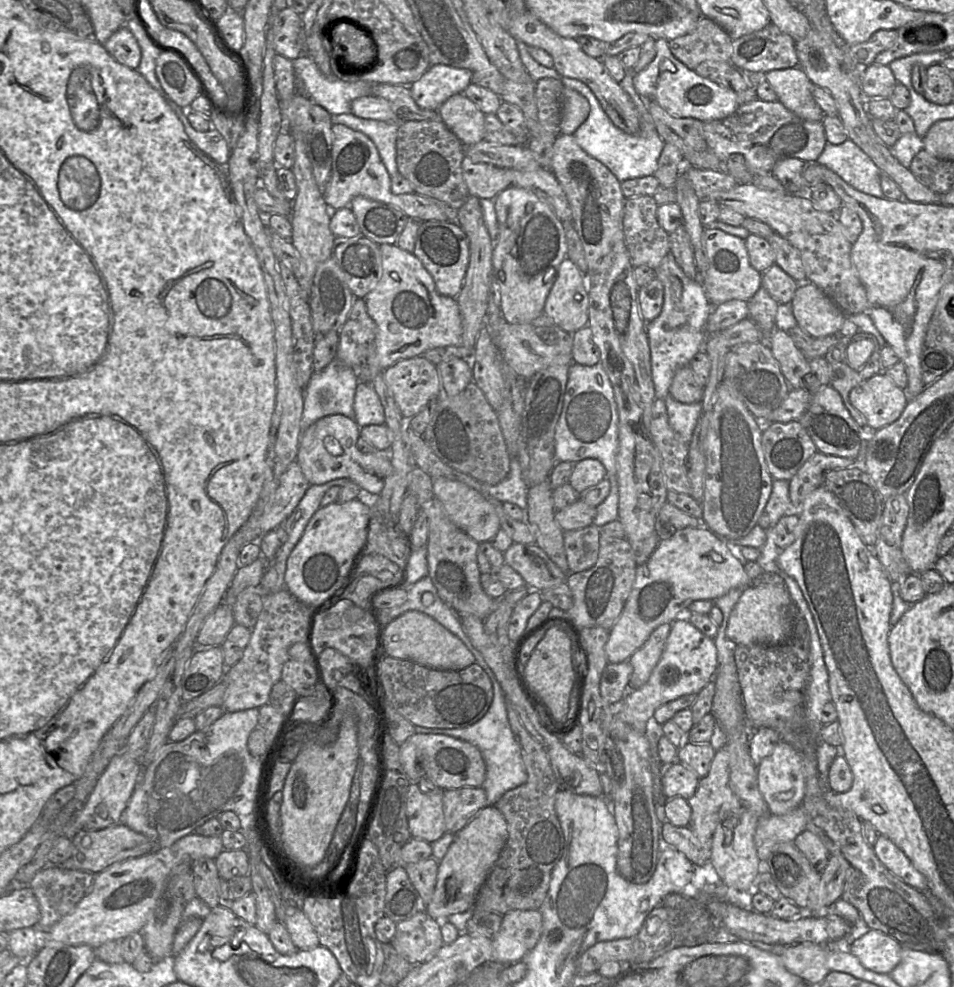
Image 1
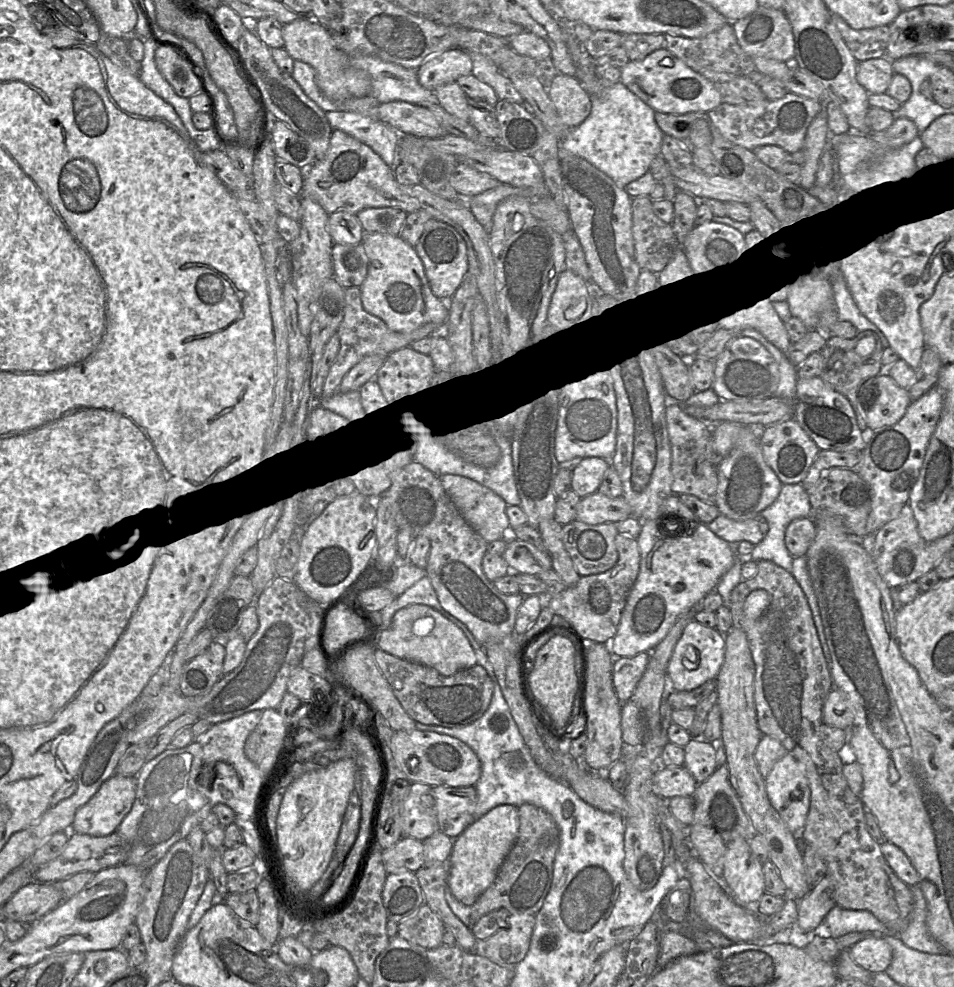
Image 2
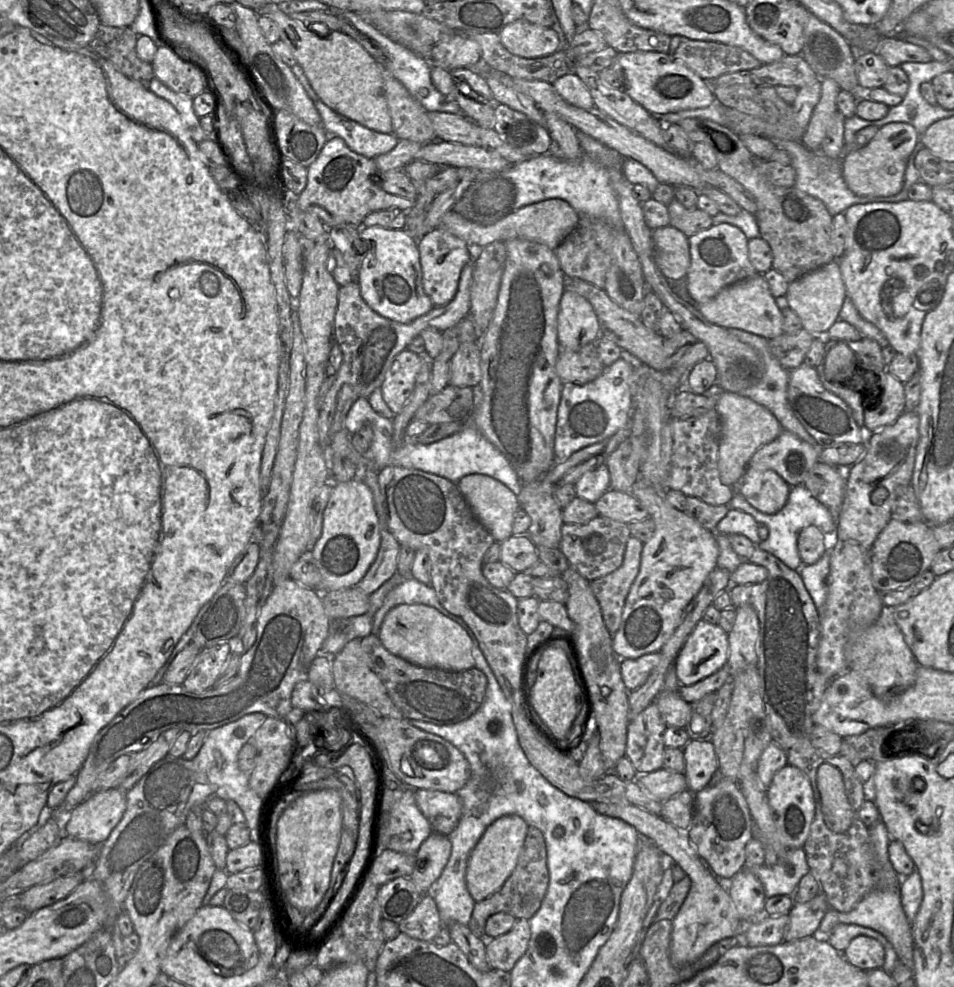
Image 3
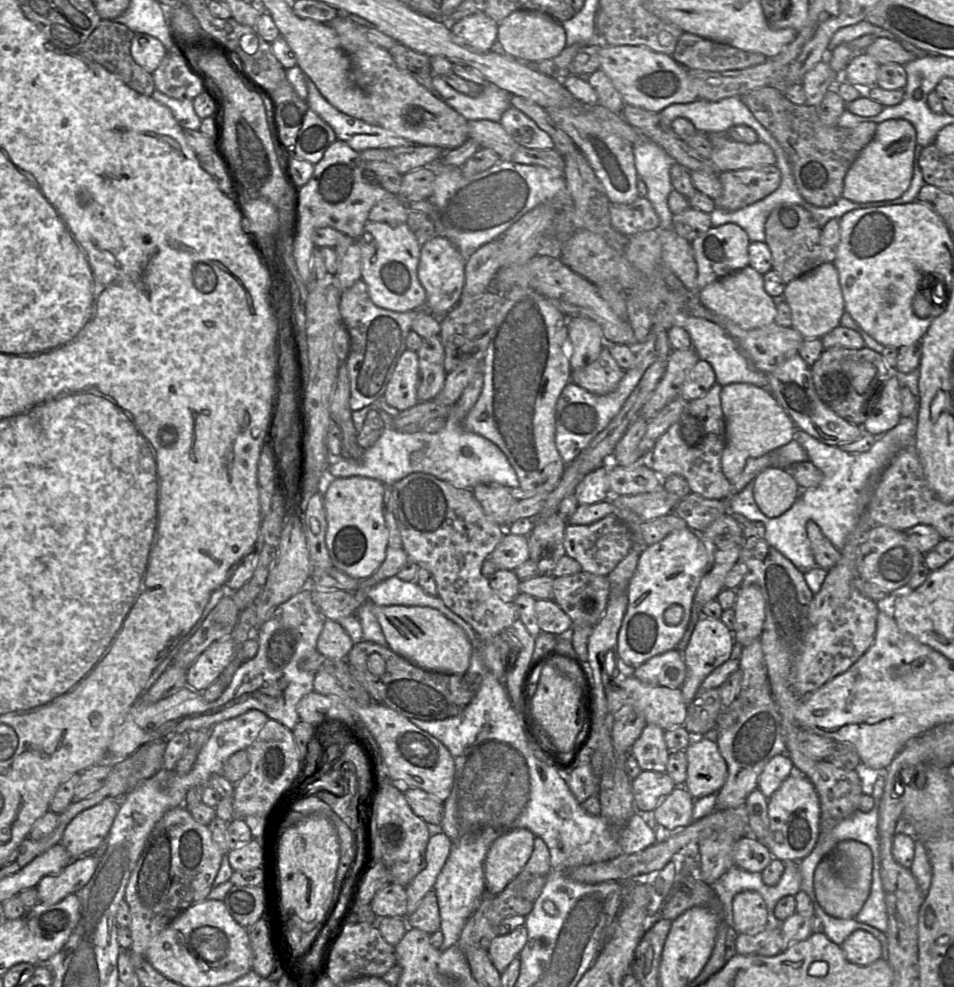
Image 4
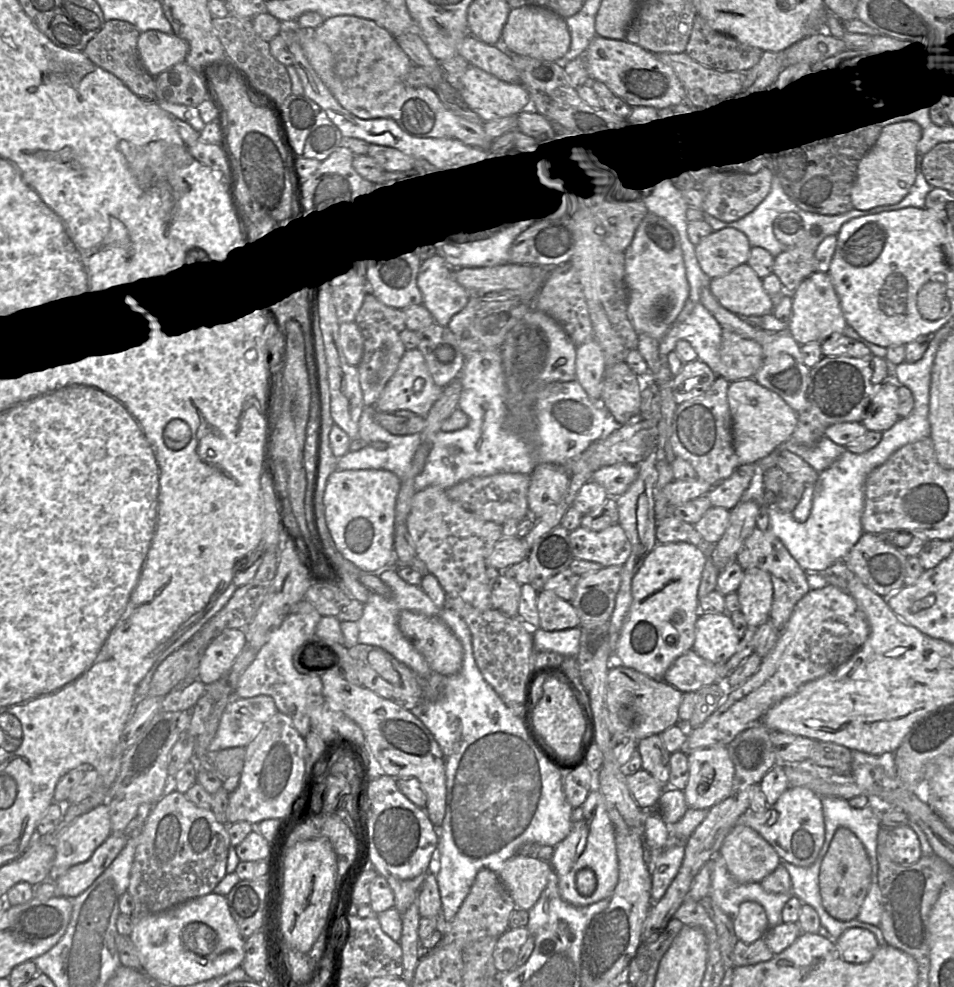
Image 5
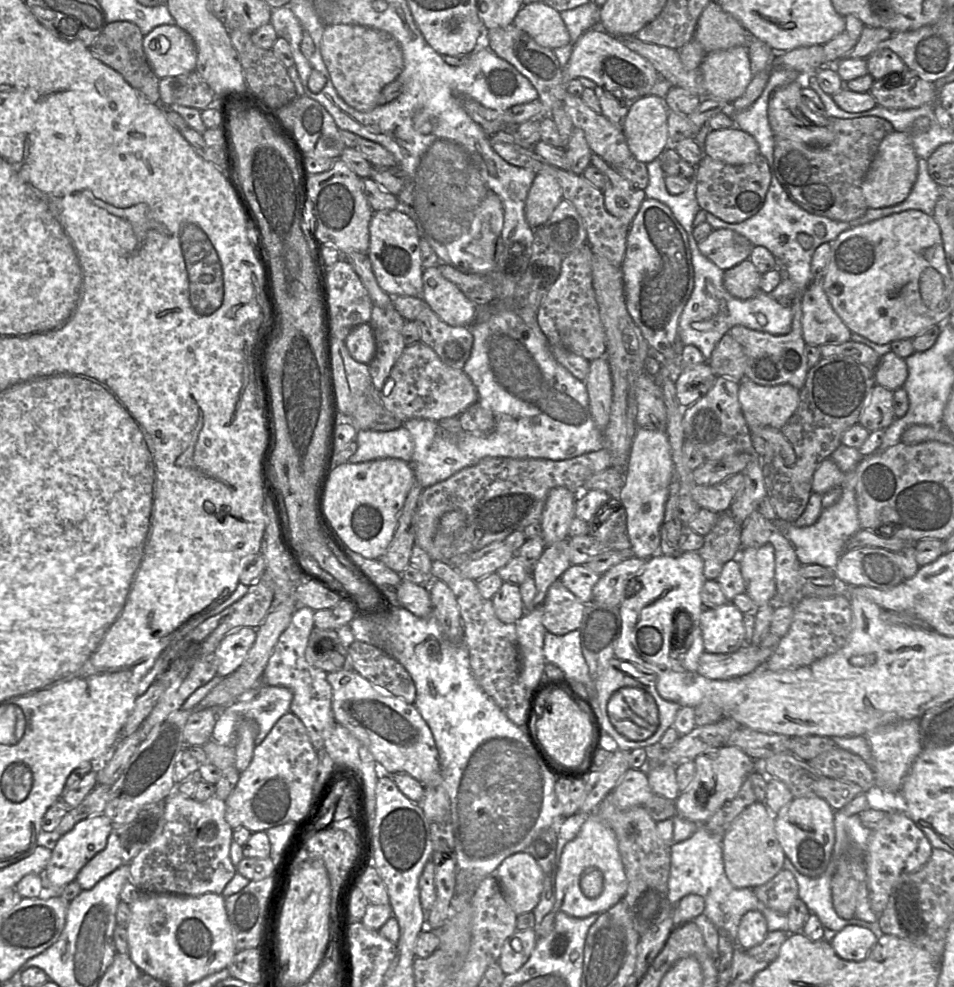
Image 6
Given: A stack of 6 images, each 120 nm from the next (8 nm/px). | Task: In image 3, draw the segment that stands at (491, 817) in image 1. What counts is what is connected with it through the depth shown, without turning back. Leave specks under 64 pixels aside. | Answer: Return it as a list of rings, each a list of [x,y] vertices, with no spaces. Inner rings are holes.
[[[506,815],[487,827],[472,850],[466,871],[466,884],[477,903],[496,893],[514,871],[522,850],[529,825],[518,815]]]

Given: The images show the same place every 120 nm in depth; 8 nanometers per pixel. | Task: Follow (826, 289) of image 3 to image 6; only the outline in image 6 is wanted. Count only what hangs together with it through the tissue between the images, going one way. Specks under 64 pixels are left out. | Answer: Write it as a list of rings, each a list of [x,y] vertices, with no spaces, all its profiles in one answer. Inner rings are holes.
[[[813,280],[801,297],[802,334],[806,345],[820,347],[851,340],[852,332],[834,311],[822,280]]]

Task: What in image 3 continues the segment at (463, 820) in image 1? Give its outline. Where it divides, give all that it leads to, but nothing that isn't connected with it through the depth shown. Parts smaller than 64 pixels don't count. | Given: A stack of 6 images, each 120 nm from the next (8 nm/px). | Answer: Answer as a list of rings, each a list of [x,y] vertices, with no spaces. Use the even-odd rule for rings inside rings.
[[[417,789],[415,801],[429,821],[432,832],[449,835],[457,826],[462,815],[462,801],[457,793],[432,789]]]

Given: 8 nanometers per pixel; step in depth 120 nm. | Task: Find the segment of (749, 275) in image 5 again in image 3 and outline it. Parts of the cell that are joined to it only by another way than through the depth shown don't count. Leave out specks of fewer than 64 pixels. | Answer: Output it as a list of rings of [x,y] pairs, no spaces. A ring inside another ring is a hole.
[[[760,273],[723,288],[713,299],[697,307],[709,322],[725,329],[744,330],[768,340],[784,333],[781,310]]]

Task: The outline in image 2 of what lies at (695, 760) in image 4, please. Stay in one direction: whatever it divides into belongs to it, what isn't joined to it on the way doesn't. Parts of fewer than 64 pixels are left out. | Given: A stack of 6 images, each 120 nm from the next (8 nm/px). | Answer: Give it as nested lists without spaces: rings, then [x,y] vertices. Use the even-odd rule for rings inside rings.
[[[692,737],[684,746],[684,766],[698,784],[707,780],[717,769],[717,743]]]

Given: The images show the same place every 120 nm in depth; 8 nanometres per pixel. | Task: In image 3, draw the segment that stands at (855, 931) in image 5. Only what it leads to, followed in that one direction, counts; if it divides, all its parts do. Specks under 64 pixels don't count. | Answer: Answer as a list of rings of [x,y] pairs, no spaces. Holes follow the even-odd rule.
[[[859,935],[841,952],[852,965],[865,971],[882,968],[885,960],[884,946],[876,939]]]

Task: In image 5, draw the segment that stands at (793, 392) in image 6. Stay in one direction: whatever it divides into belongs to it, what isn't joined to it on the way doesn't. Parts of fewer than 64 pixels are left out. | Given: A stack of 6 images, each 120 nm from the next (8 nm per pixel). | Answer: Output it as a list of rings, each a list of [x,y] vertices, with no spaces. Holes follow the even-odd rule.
[[[754,378],[730,382],[727,399],[732,417],[733,445],[740,465],[756,463],[791,438],[798,414],[780,395]]]

